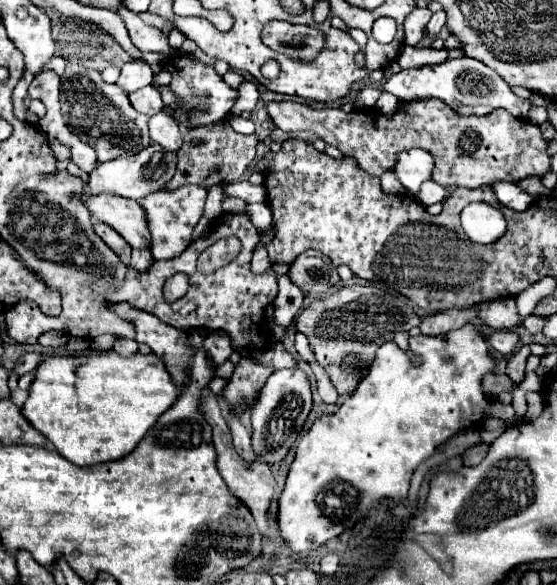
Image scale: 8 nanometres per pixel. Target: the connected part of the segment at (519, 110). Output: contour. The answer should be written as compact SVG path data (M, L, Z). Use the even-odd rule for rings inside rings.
M458 57L458 59L446 59L438 65L426 65L418 69L402 69L400 73L392 75L384 85L384 91L396 95L400 101L412 101L422 97L438 97L450 107L458 109L460 115L486 115L498 107L508 109L514 117L526 117L530 109L528 99L520 99L512 93L512 89L504 83L504 79L494 73L484 63L470 59L470 57Z

